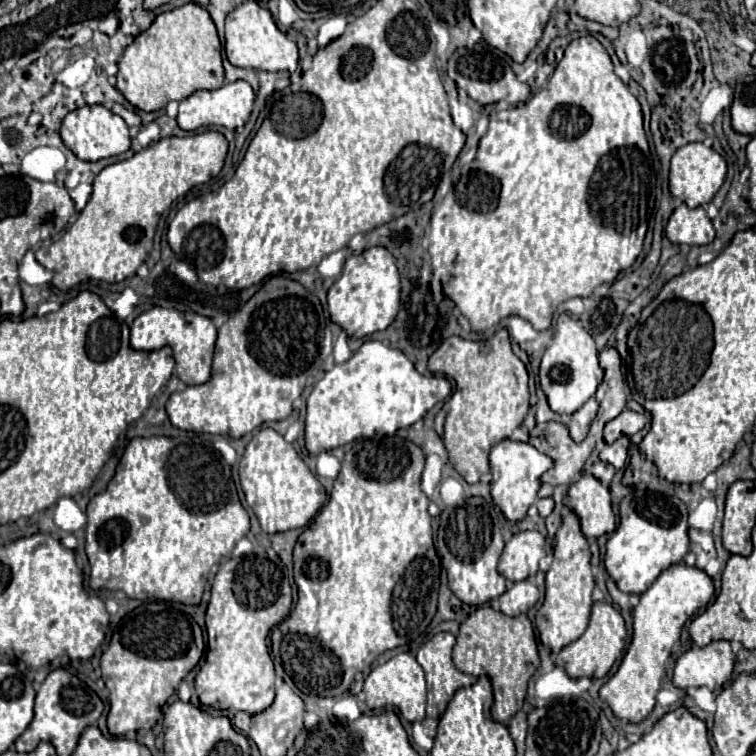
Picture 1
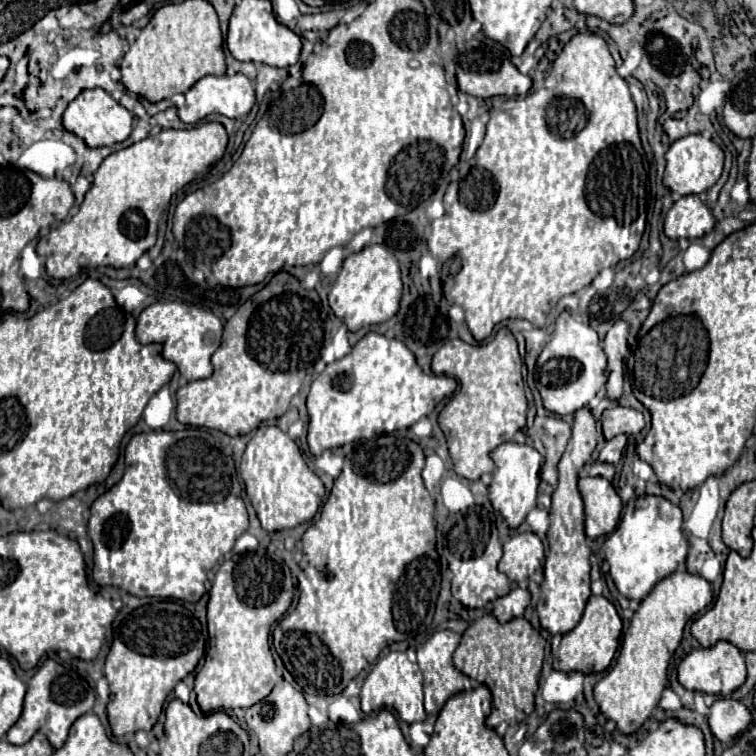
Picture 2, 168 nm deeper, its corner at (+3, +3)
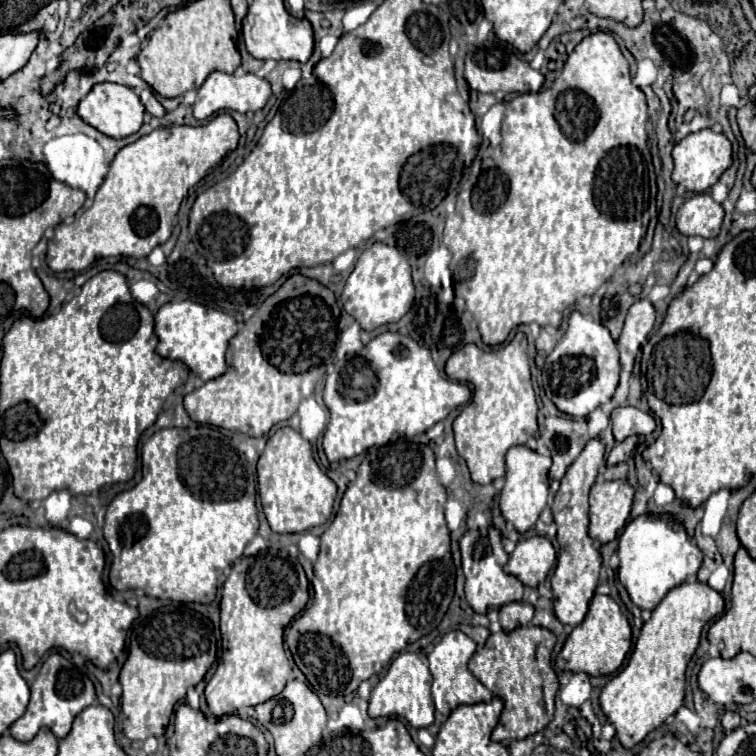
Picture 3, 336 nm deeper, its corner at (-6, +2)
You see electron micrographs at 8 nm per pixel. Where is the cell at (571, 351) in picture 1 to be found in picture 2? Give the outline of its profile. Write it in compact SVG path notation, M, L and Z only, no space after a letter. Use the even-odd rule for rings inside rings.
M563 311L555 321L555 331L551 341L543 347L537 359L537 389L543 397L547 411L557 415L573 415L577 409L587 405L597 391L607 383L607 357L599 347L597 333L579 321L575 321L567 311Z

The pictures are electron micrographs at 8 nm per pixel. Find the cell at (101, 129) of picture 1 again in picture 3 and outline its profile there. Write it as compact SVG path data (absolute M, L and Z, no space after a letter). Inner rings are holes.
M102 82L102 84L96 84L88 92L86 98L80 100L78 114L80 114L80 118L84 122L88 122L90 126L98 128L106 136L126 138L126 136L130 136L130 134L134 134L134 132L140 130L142 118L144 118L144 104L140 102L140 98L134 94L134 90L130 86Z

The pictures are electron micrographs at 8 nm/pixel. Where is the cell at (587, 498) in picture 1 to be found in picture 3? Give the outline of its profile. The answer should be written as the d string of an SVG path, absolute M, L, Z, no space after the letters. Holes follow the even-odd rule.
M626 480L596 482L590 490L590 538L600 544L614 540L630 518L632 500L634 488Z

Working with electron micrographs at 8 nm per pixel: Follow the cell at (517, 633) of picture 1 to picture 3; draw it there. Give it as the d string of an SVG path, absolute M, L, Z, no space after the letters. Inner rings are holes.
M540 626L516 628L512 632L490 634L486 646L470 660L470 672L504 702L504 710L498 726L492 732L492 740L524 740L542 732L554 718L554 698L560 682L552 670L552 648L556 638L550 630Z

